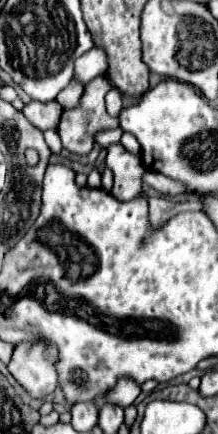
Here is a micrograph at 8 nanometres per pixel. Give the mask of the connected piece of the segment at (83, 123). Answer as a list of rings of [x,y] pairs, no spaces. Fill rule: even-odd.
[[[95,77],[85,87],[85,95],[79,107],[63,111],[57,133],[65,149],[77,155],[87,155],[93,147],[93,133],[105,127],[119,127],[119,119],[109,117],[105,111],[105,93],[111,89],[105,77]]]

